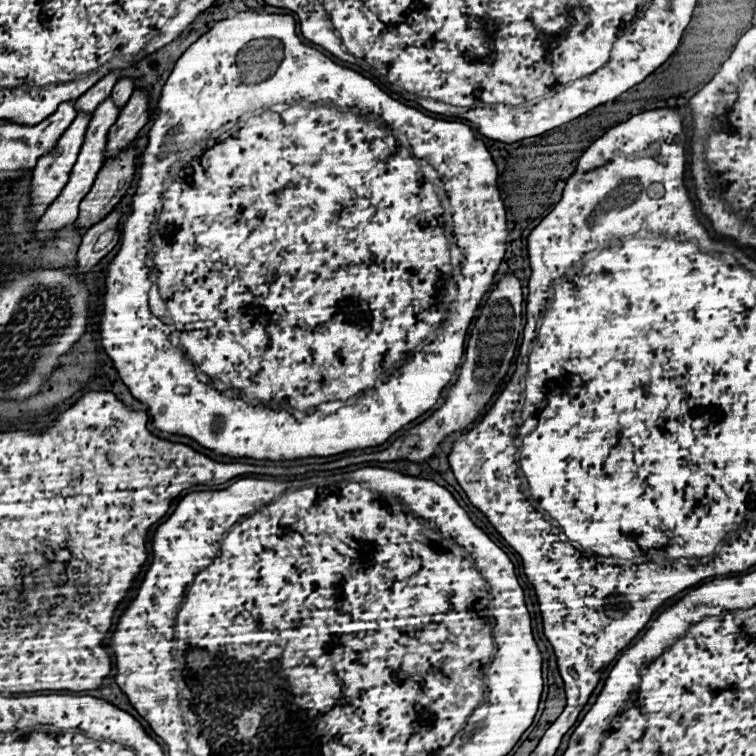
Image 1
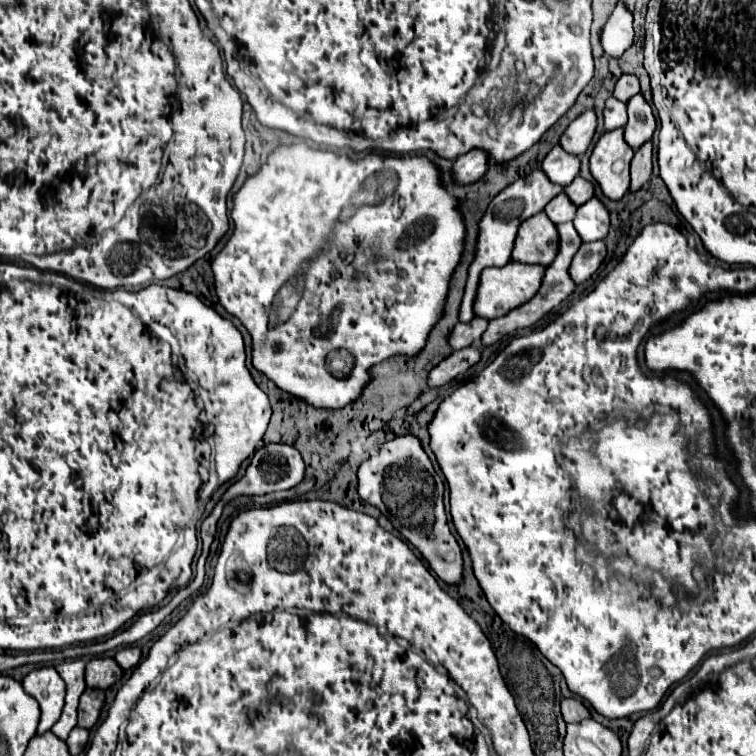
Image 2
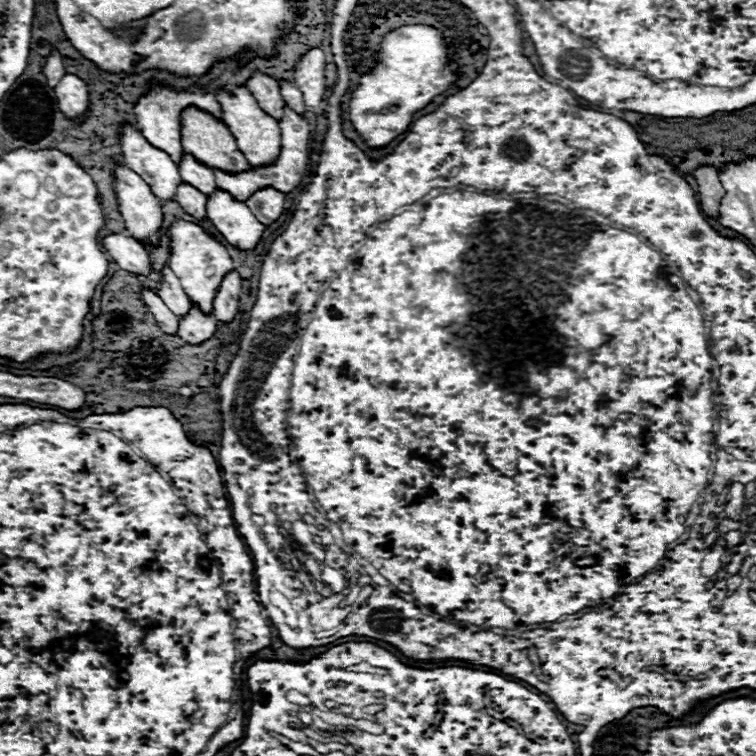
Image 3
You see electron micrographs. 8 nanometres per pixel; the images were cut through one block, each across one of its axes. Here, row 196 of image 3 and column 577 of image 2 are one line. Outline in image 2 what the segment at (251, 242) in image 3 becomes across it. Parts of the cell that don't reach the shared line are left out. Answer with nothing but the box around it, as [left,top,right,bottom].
[572,198,610,242]

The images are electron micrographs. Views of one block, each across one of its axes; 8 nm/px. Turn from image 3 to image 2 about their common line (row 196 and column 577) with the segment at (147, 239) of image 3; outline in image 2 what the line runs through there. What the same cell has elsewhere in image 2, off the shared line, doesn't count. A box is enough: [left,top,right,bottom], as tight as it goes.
[560,110,596,156]

